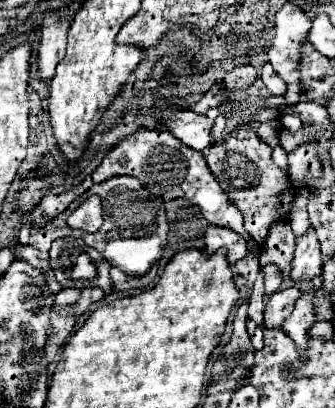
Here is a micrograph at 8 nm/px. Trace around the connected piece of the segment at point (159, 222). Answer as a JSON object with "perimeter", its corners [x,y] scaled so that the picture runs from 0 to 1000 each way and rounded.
{"perimeter":[[[340,431],[304,451],[287,451],[263,466],[263,480],[293,475],[304,485],[304,510],[310,510],[310,549],[304,564],[293,564],[287,574],[263,574],[251,564],[215,564],[197,554],[197,534],[203,525],[215,525],[251,490],[233,485],[227,500],[215,500],[197,520],[185,520],[185,529],[167,529],[161,539],[149,539],[125,564],[96,564],[90,569],[90,603],[113,608],[113,613],[149,613],[155,588],[167,583],[191,583],[191,578],[221,578],[251,588],[269,608],[287,608],[334,652],[358,657],[376,672],[394,676],[430,676],[448,652],[478,637],[484,613],[501,593],[501,534],[496,534],[496,510],[484,490],[454,490],[448,471],[406,441],[406,436],[382,436],[382,431]]]}

